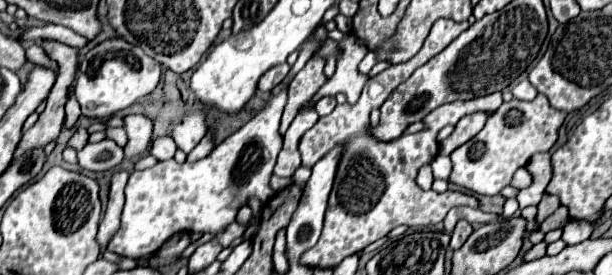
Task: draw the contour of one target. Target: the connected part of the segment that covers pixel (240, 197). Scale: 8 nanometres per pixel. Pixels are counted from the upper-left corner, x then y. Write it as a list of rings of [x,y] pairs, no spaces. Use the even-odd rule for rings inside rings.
[[[287,87],[239,131],[219,143],[209,157],[197,163],[177,163],[175,159],[167,159],[155,163],[151,169],[133,171],[125,187],[121,225],[109,239],[107,249],[121,257],[145,257],[159,251],[167,239],[181,231],[219,233],[235,221],[239,207],[245,205],[251,195],[259,197],[263,203],[269,201],[273,197],[269,177],[273,175],[283,143],[283,137],[279,135],[279,121],[285,103]]]

